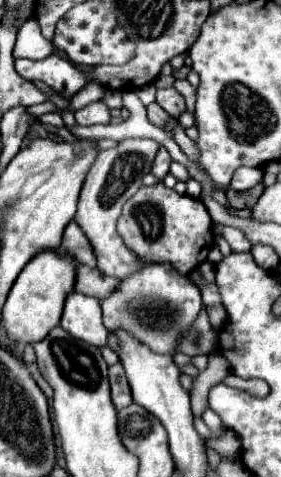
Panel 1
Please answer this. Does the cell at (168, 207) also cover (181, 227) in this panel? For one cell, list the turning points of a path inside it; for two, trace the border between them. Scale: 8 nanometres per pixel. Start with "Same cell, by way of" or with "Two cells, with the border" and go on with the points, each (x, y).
Same cell, by way of (179, 216)

